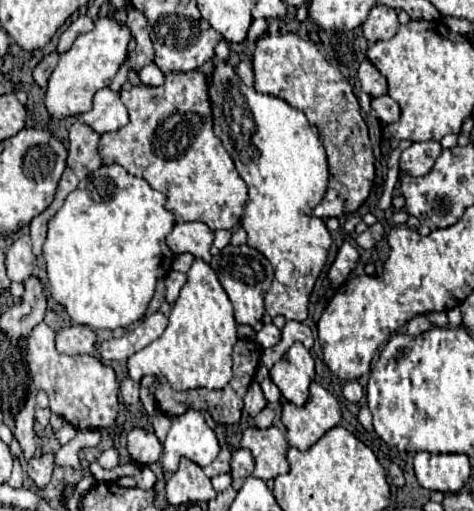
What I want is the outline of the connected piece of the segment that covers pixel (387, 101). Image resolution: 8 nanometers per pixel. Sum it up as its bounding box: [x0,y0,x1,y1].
[371,95,401,123]

